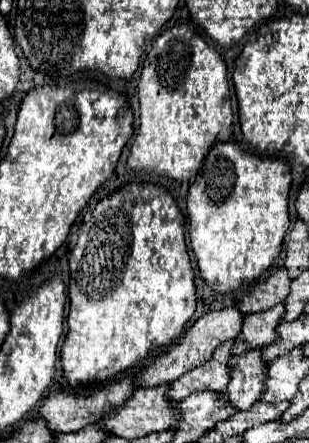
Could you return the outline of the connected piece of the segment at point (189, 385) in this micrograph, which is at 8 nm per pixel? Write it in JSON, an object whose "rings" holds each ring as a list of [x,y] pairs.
{"rings":[[[233,341],[221,343],[207,361],[175,379],[169,385],[167,397],[179,401],[197,391],[223,391],[223,387],[227,387],[227,359],[231,357],[231,347]]]}

